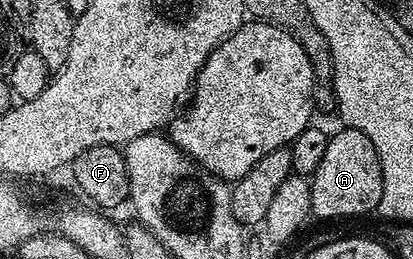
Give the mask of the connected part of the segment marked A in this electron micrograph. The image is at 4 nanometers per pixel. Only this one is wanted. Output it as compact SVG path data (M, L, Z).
M341 126L340 131L332 131L328 137L326 153L318 169L311 175L312 214L320 219L352 219L355 215L364 215L367 211L375 212L382 201L382 165L374 149L374 141L353 127Z

